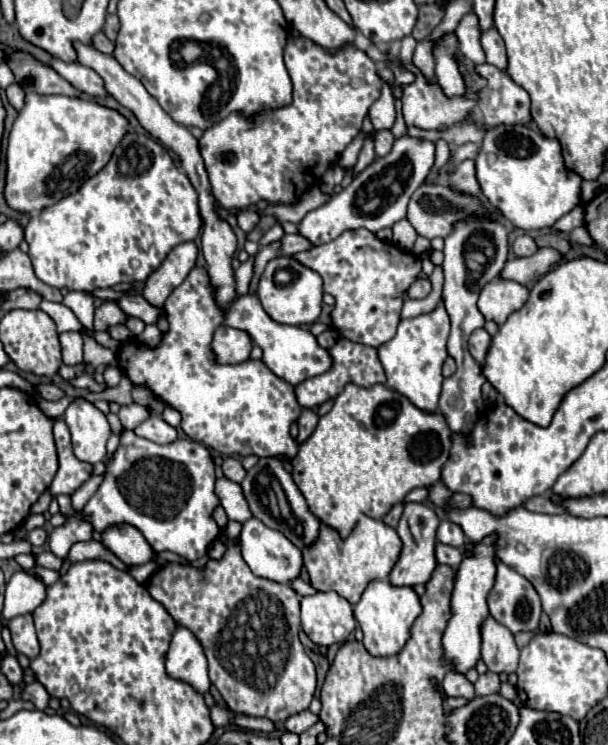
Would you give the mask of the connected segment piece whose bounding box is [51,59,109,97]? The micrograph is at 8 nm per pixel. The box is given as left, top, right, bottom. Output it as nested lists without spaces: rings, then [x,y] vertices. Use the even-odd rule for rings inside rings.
[[[53,59],[51,67],[61,77],[65,77],[71,85],[75,85],[77,89],[81,89],[87,95],[93,95],[93,97],[107,97],[109,95],[107,89],[103,87],[103,79],[89,67],[83,67],[79,63],[65,63],[59,59]]]

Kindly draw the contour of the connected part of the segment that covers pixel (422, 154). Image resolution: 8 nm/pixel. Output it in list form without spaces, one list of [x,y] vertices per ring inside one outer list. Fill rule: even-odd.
[[[395,139],[391,153],[375,157],[361,173],[357,173],[349,187],[329,197],[329,201],[305,215],[299,223],[299,233],[313,245],[323,245],[339,237],[345,229],[369,229],[377,233],[385,227],[393,227],[407,215],[407,203],[417,187],[423,185],[429,169],[435,161],[435,145],[423,139]]]

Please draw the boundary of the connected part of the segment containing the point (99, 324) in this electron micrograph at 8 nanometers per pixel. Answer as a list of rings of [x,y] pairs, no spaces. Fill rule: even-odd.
[[[105,301],[101,307],[95,309],[95,329],[97,331],[107,331],[111,325],[125,323],[125,319],[127,315],[113,301]]]

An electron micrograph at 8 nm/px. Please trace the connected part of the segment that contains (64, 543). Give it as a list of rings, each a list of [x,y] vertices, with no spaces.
[[[59,495],[57,503],[59,513],[65,517],[65,525],[53,529],[53,533],[49,535],[49,549],[53,555],[63,559],[73,543],[89,541],[93,537],[93,527],[83,519],[81,511],[73,509],[69,495]]]

